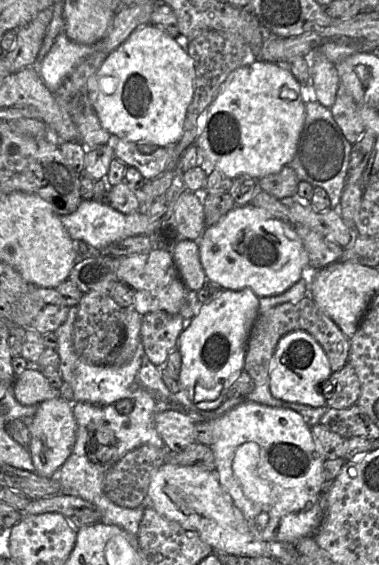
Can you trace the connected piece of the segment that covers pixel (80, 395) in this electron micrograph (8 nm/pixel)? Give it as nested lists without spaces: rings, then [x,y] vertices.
[[[67,319],[54,332],[58,339],[59,372],[73,389],[76,401],[72,403],[76,420],[75,444],[56,479],[63,494],[80,496],[93,503],[100,512],[100,522],[120,526],[138,535],[145,503],[136,508],[117,505],[104,492],[104,476],[114,463],[141,445],[164,448],[165,444],[155,428],[154,417],[166,410],[179,412],[180,401],[165,386],[160,367],[148,359],[141,341],[125,366],[91,366],[83,362],[74,349],[74,322],[75,319]]]

